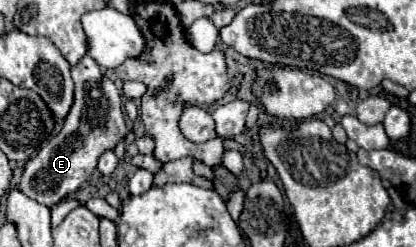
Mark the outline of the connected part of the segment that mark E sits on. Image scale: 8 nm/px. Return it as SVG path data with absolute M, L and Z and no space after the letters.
M83 56L75 66L71 66L71 76L75 82L73 106L63 120L61 130L53 138L45 140L39 152L27 160L19 182L19 190L47 208L61 202L67 194L73 194L97 168L99 156L107 150L115 150L119 140L125 140L129 132L121 110L119 90L93 58Z

